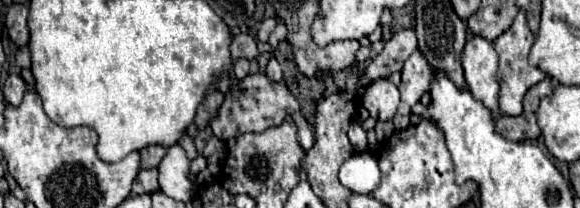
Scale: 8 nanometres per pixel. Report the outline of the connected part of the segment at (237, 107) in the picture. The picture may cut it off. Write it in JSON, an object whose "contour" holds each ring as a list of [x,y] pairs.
{"contour":[[[249,74],[247,78],[243,78],[243,90],[241,90],[241,86],[237,86],[225,98],[223,106],[219,108],[219,116],[211,124],[211,130],[213,130],[213,134],[217,138],[231,140],[231,138],[237,138],[241,134],[247,134],[247,132],[263,132],[263,130],[267,130],[267,126],[277,126],[289,114],[291,114],[293,122],[299,128],[301,146],[305,150],[309,150],[313,146],[313,142],[315,142],[315,136],[313,136],[311,126],[307,124],[307,120],[299,112],[299,102],[293,96],[293,92],[285,84],[279,84],[279,82],[275,82],[275,90],[273,90],[273,82],[265,74]]]}

